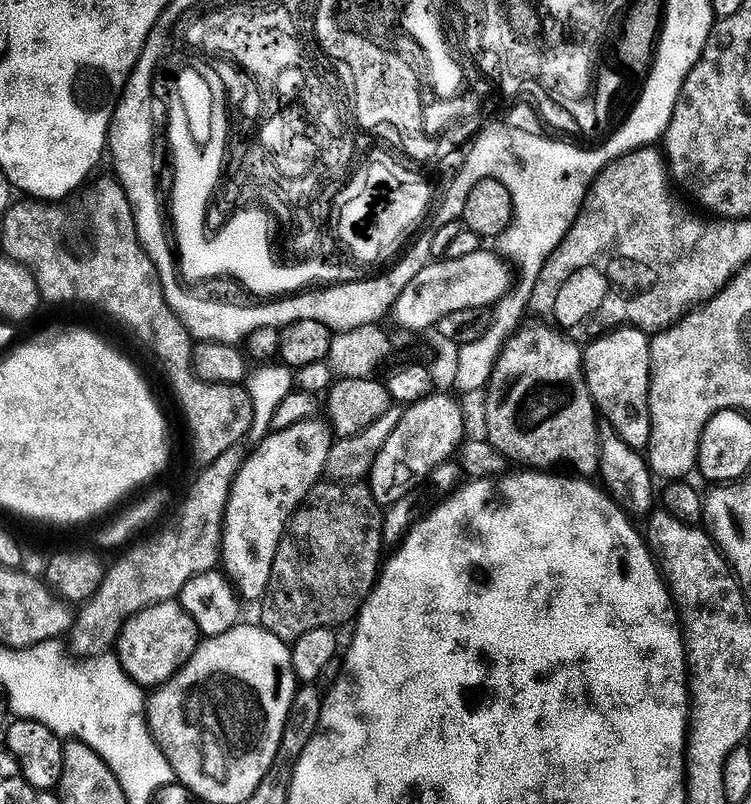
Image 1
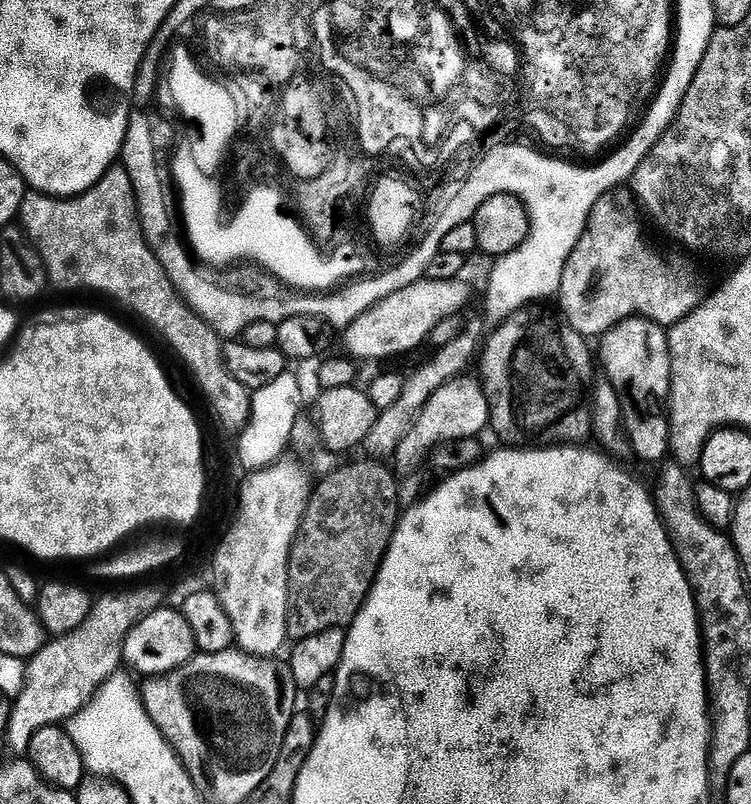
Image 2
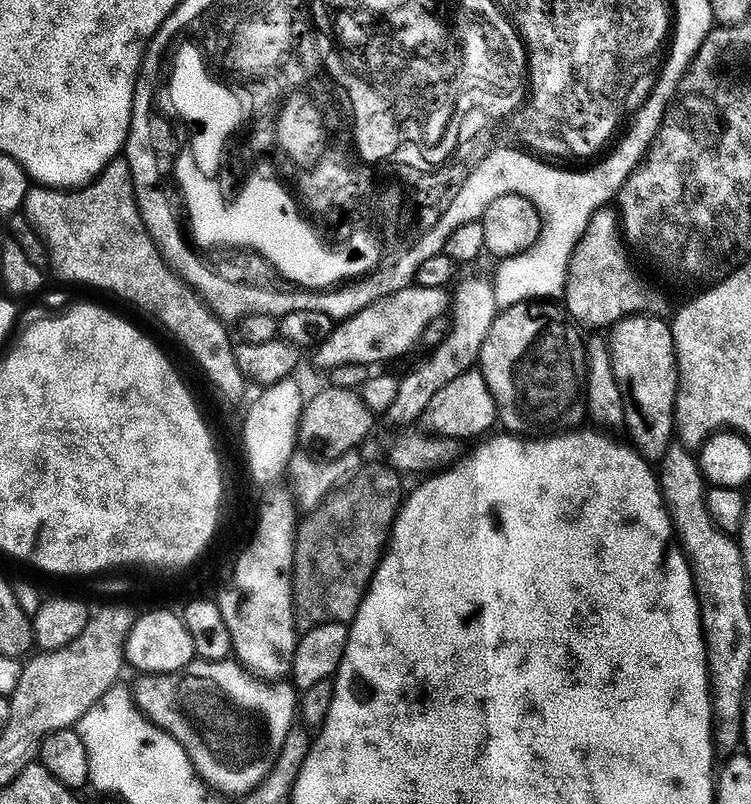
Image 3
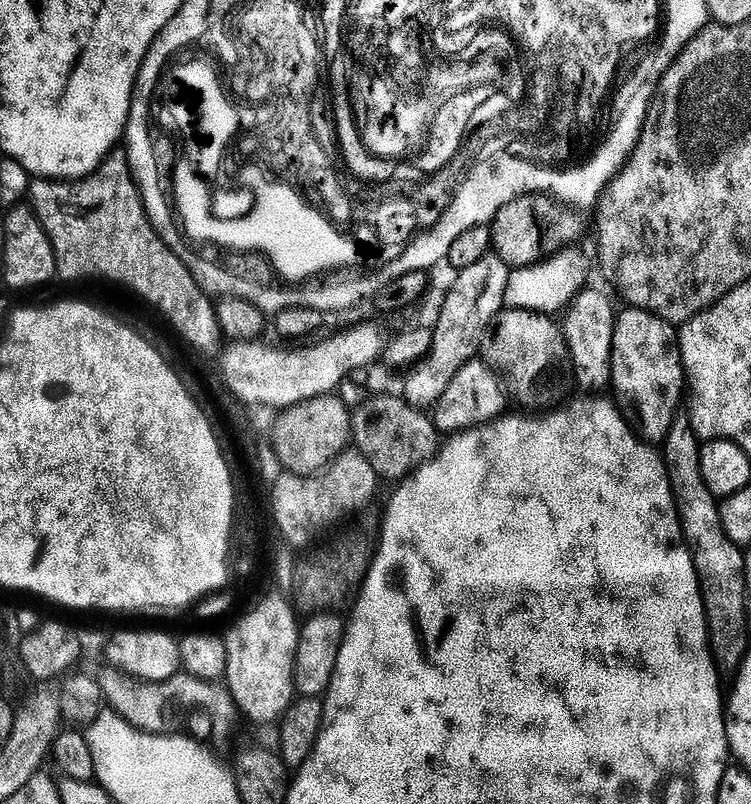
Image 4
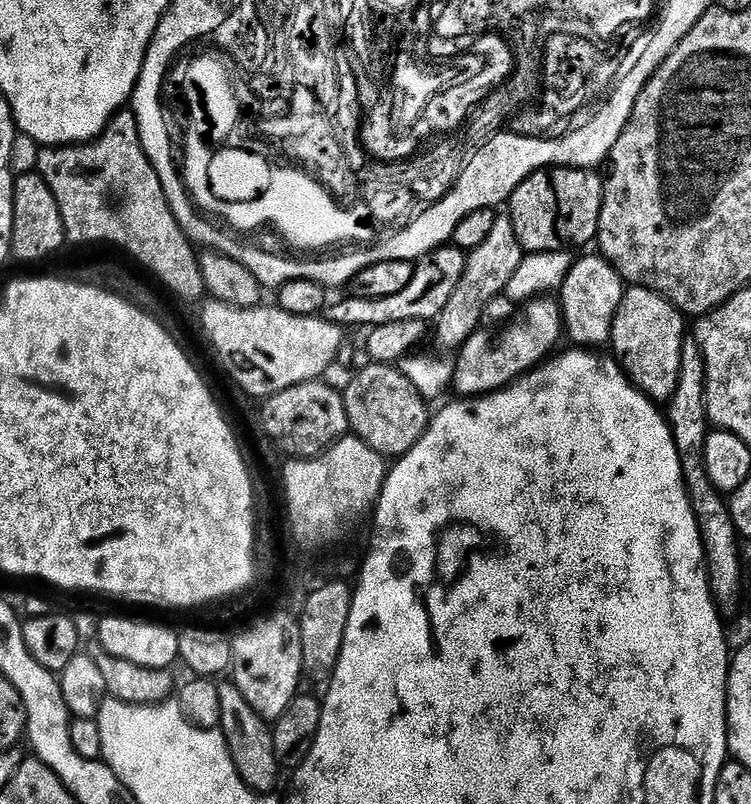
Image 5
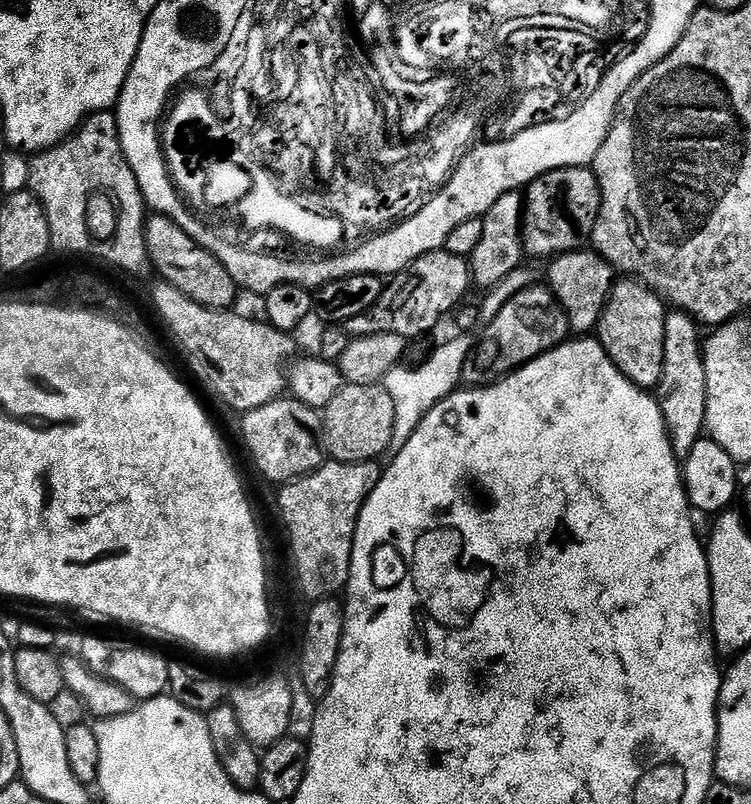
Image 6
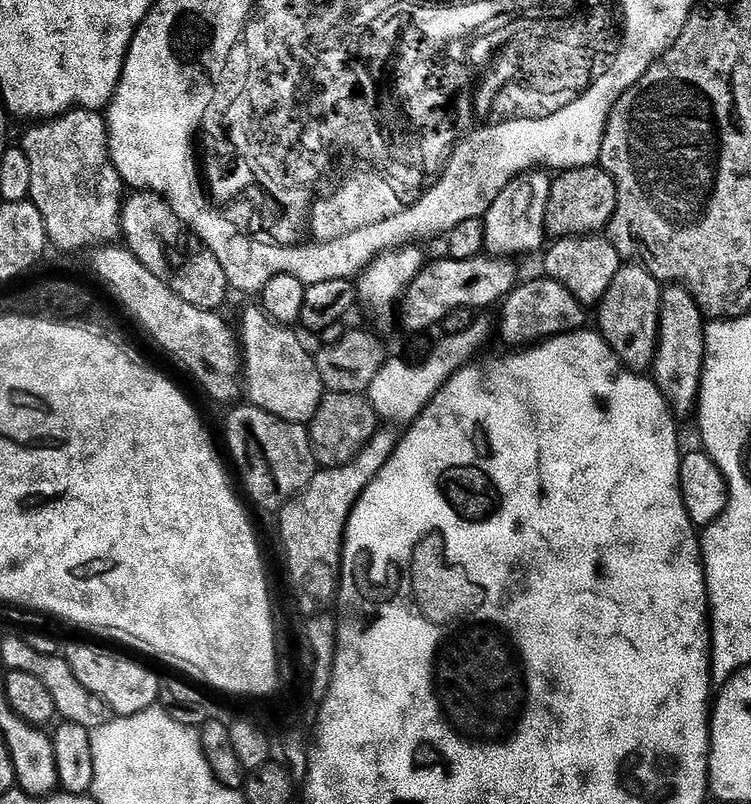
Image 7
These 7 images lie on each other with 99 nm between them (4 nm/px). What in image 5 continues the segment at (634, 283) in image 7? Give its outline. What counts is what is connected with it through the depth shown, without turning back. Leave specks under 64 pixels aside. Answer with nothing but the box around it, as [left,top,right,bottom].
[610,286,686,402]

